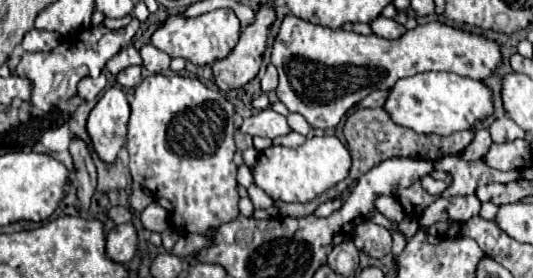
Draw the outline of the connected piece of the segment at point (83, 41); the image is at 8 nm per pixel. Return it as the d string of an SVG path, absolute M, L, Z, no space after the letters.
M132 19L132 23L120 31L110 31L104 25L100 25L100 27L88 29L86 35L64 39L64 43L60 43L60 47L56 47L48 53L24 53L16 67L16 75L24 77L32 83L30 103L42 111L50 111L50 107L54 103L68 101L70 97L74 97L78 93L76 87L78 87L80 79L98 77L102 73L102 69L106 67L108 59L112 59L112 55L116 55L120 49L128 47L128 43L136 35L138 27L140 27L138 19Z

